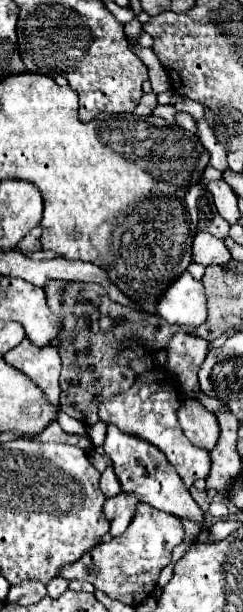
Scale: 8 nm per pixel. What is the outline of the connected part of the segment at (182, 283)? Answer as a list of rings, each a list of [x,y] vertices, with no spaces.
[[[182,272],[170,288],[166,288],[166,296],[158,300],[158,314],[178,326],[194,328],[206,320],[206,294],[200,280],[194,280],[190,272]]]

